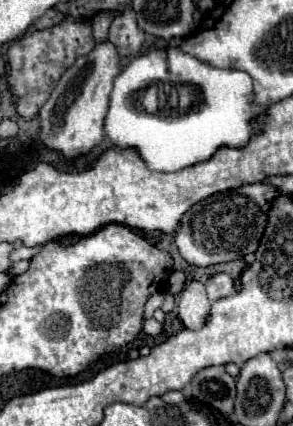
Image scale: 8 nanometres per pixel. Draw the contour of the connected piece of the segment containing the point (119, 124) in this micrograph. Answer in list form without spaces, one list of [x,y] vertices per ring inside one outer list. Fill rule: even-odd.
[[[178,47],[174,49],[168,49],[168,51],[162,51],[162,49],[152,49],[140,57],[136,57],[114,81],[114,91],[110,95],[110,109],[108,109],[108,115],[106,115],[106,135],[110,137],[110,141],[114,143],[114,147],[118,149],[128,149],[128,147],[134,147],[138,149],[138,153],[142,155],[142,159],[146,161],[146,165],[154,171],[180,171],[184,167],[190,167],[190,165],[196,165],[200,161],[208,161],[216,149],[220,147],[244,147],[250,139],[252,133],[258,133],[254,127],[252,127],[252,119],[262,113],[264,109],[262,107],[256,107],[252,105],[252,79],[242,73],[242,71],[230,71],[230,69],[216,69],[216,67],[210,67],[194,57],[190,57],[188,53],[180,51]],[[152,83],[180,83],[180,85],[194,85],[200,89],[200,95],[202,95],[202,103],[200,105],[194,105],[190,107],[186,113],[178,115],[178,117],[170,117],[170,119],[162,119],[158,115],[152,115],[144,109],[138,109],[136,103],[134,103],[134,93],[140,93],[144,89],[148,89]]]

